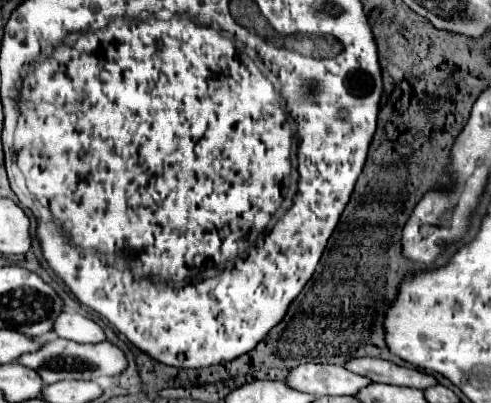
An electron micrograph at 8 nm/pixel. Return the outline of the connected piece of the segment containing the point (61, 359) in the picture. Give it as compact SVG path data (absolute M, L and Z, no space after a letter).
M61 337L43 343L37 351L33 351L29 355L21 355L21 359L17 359L17 363L37 371L41 375L43 383L57 383L63 379L97 379L103 375L113 377L127 367L127 361L125 361L125 355L121 353L121 349L117 349L109 341L75 343L75 341L67 341Z

